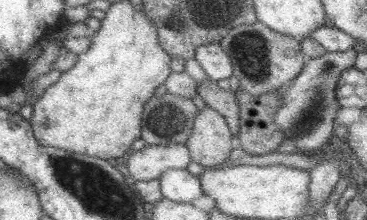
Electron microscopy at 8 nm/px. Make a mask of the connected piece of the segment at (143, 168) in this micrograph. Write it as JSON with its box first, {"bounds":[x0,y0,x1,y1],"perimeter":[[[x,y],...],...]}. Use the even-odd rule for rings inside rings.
{"bounds":[126,143,193,182],"perimeter":[[[186,143],[146,145],[130,154],[126,168],[130,182],[160,179],[166,170],[186,169],[193,162]]]}

